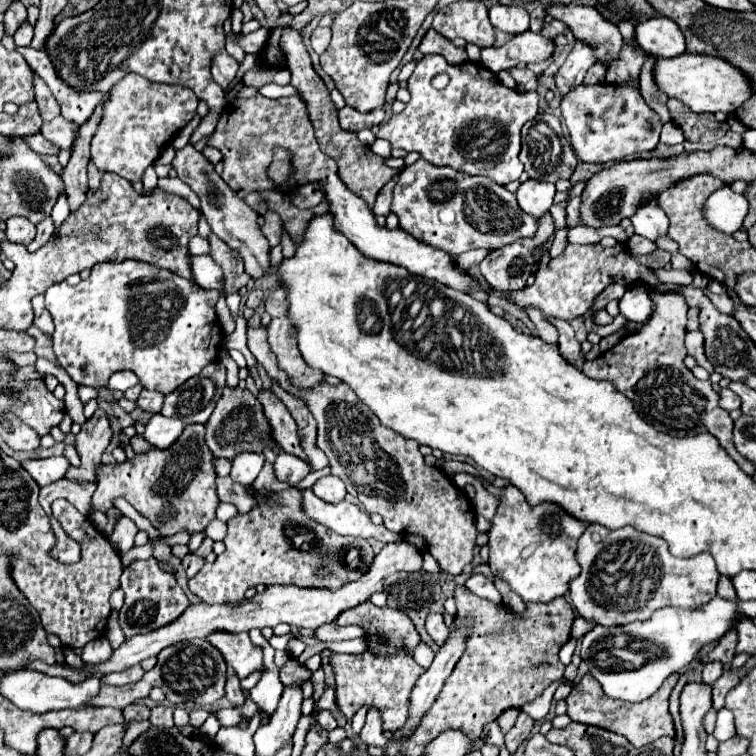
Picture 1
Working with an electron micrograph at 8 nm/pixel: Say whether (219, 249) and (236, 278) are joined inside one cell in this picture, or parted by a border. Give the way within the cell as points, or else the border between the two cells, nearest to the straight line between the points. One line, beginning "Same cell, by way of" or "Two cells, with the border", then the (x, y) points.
Same cell, by way of (228, 264)

